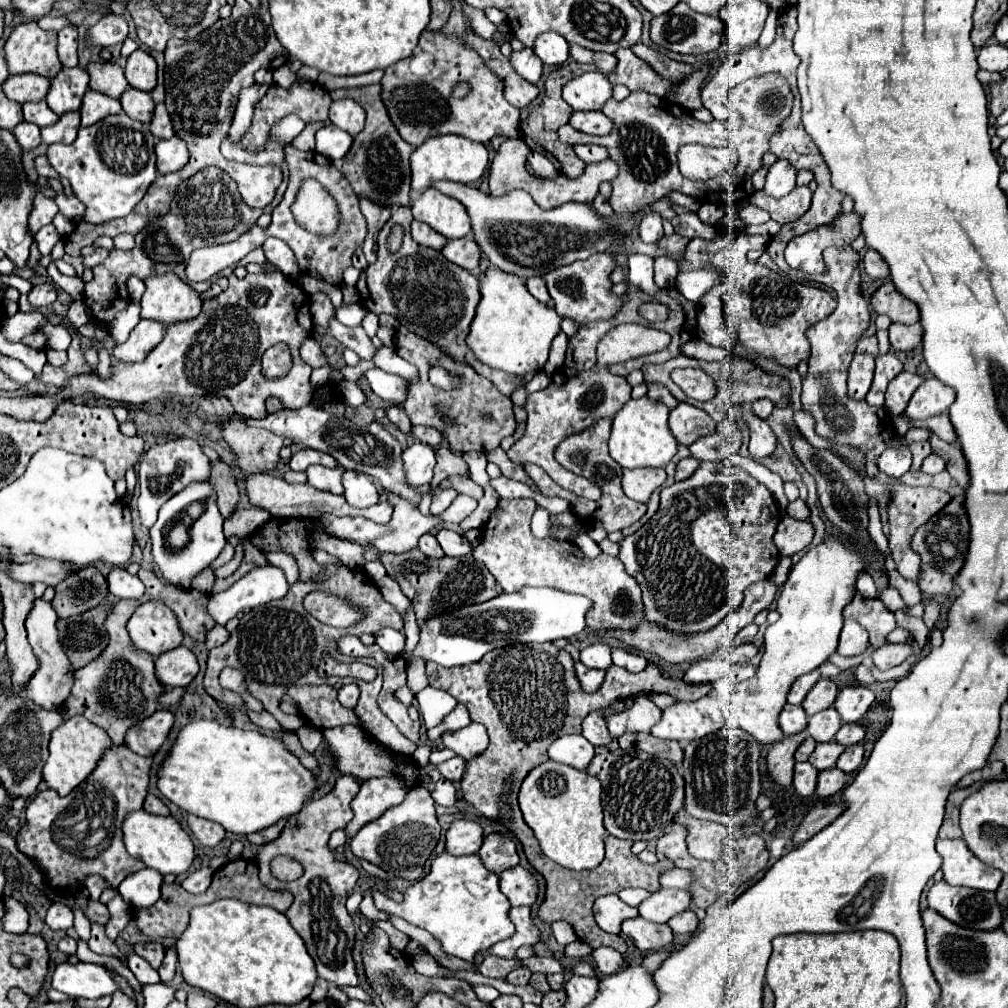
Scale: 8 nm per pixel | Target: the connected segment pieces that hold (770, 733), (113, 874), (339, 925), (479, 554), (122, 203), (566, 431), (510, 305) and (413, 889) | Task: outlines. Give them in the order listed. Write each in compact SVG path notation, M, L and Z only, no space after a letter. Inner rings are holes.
M827 539L807 551L791 569L781 597L777 599L781 619L765 631L765 653L755 677L737 685L727 685L725 679L713 683L715 697L725 715L761 745L771 745L785 737L779 727L779 711L783 711L781 707L787 703L787 693L795 679L817 669L837 649L843 625L841 613L855 595L855 579L861 569L865 569L861 555L837 539Z
M113 745L103 755L97 769L89 775L89 779L83 781L79 787L75 787L67 797L59 797L57 791L45 789L37 793L37 797L29 803L25 811L27 821L17 831L17 847L25 857L29 857L39 867L39 871L43 873L47 881L47 887L57 897L63 897L63 899L75 897L85 887L87 875L99 875L111 887L117 887L129 873L135 873L145 867L139 859L127 855L121 827L123 827L123 819L127 817L127 813L143 807L143 799L147 797L147 787L149 787L149 771L151 771L149 757L139 757L133 751L129 751L129 747Z
M341 775L335 781L335 787L317 801L307 803L303 811L287 819L287 825L279 839L267 843L259 849L259 879L265 887L275 891L289 891L295 899L293 905L285 911L285 917L291 921L293 929L303 937L309 955L317 965L319 975L333 975L335 985L359 985L355 963L351 957L353 941L355 941L355 925L351 915L345 909L345 901L351 895L359 871L350 863L338 860L335 853L327 847L329 835L335 829L345 829L349 819L353 817L351 801L359 793L361 783L351 775ZM277 855L287 855L297 859L303 865L303 875L293 883L285 883L273 877L271 873L271 859Z
M501 499L483 527L481 545L475 549L473 557L485 563L505 593L513 593L523 587L553 587L567 593L579 593L595 603L593 611L587 615L589 629L637 629L645 619L641 589L635 579L627 575L623 563L605 553L589 559L571 541L533 537L529 525L535 509L537 503L533 499Z
M121 111L119 115L109 115L91 127L81 127L77 139L71 145L61 145L61 143L49 145L47 157L49 157L51 167L61 177L69 179L75 197L87 207L83 219L89 223L105 223L105 221L129 215L133 207L143 199L149 185L155 181L155 175L157 175L155 151L153 151L155 143L157 139L151 135L149 125L127 119L127 115Z
M593 367L589 371L577 373L575 377L567 377L563 371L553 375L549 387L531 393L525 403L525 411L529 415L527 419L527 431L525 435L507 451L509 459L517 465L539 465L549 477L561 485L563 489L569 489L577 493L579 497L589 497L597 499L599 497L599 487L589 483L585 477L579 477L567 469L563 469L557 459L555 459L555 447L567 439L567 435L575 435L577 431L583 431L597 423L599 419L613 419L619 409L631 399L631 387L625 381L625 377L613 375L609 369L603 367Z
M487 267L487 271L481 275L479 281L479 291L481 291L481 301L477 305L475 319L471 323L471 331L465 339L467 347L473 351L473 355L483 361L491 369L501 369L511 375L527 375L527 373L537 373L543 369L549 347L553 337L561 331L561 317L557 315L555 309L539 303L525 287L525 281L521 277L515 277L511 273L499 271L497 267Z
M443 853L431 863L427 877L419 879L405 891L401 903L389 899L381 891L373 891L377 909L397 915L441 941L443 951L467 961L473 961L477 951L489 949L493 943L509 939L515 933L515 925L509 921L509 899L499 891L499 877L487 871L479 855L453 857ZM477 889L483 889L477 891Z

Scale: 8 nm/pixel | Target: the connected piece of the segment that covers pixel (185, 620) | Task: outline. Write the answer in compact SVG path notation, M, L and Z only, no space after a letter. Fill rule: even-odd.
M141 569L139 579L145 581L147 595L145 601L161 601L165 603L179 619L181 631L193 635L197 641L205 641L207 629L213 627L213 619L205 613L205 605L209 597L201 591L187 589L179 591L171 585L165 585L153 571Z

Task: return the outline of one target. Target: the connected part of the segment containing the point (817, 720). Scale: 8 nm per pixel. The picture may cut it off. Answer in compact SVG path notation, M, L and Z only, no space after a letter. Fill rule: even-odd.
M829 707L825 711L819 711L815 715L809 717L809 725L807 725L807 733L817 741L817 743L827 743L835 737L835 733L841 727L841 719L839 713Z

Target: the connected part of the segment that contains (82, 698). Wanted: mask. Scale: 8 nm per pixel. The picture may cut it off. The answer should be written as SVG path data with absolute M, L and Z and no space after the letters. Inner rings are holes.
M119 601L113 605L113 611L107 615L105 621L105 629L109 633L109 645L89 665L75 671L71 695L63 703L65 721L75 715L83 715L91 719L95 725L103 727L113 743L123 743L123 745L125 745L123 737L127 729L151 717L151 713L155 713L157 709L157 697L161 697L167 691L155 675L153 657L149 653L139 651L127 635L125 623L129 621L137 605L139 601Z

